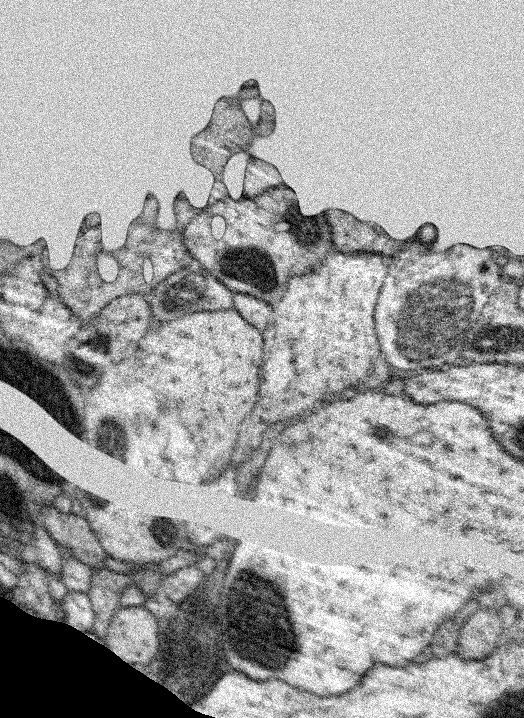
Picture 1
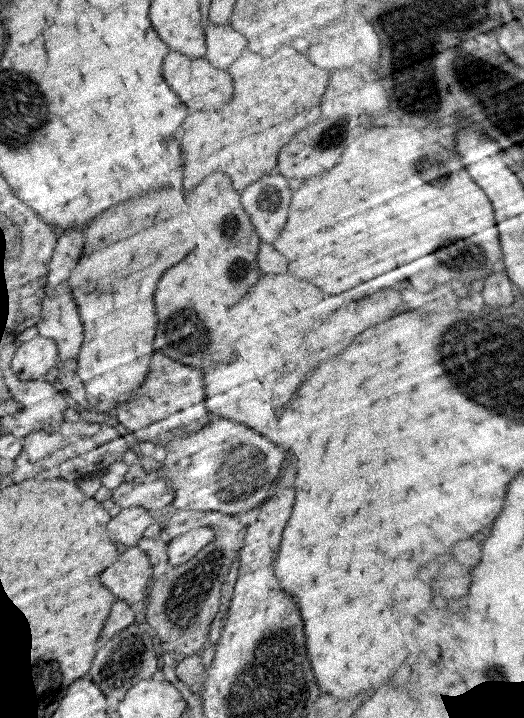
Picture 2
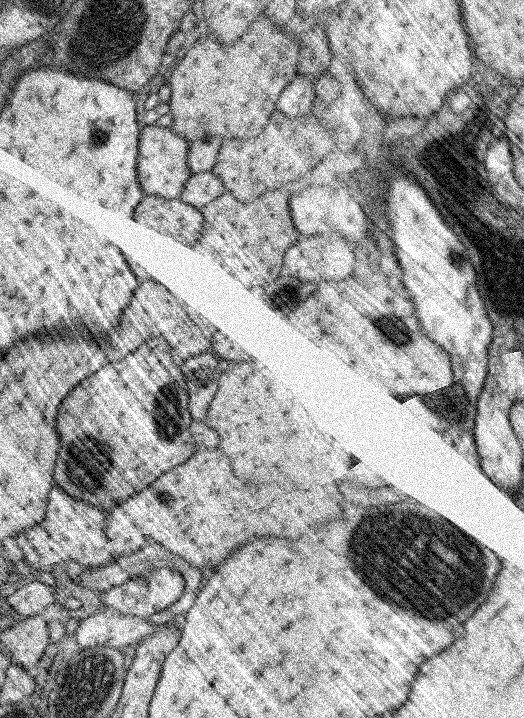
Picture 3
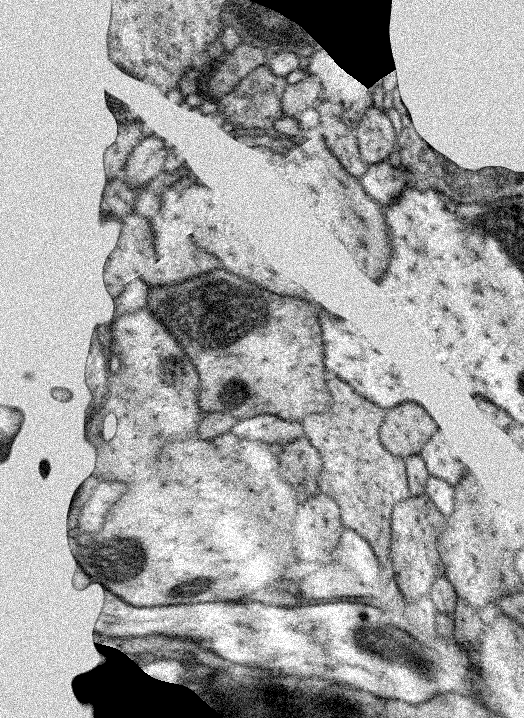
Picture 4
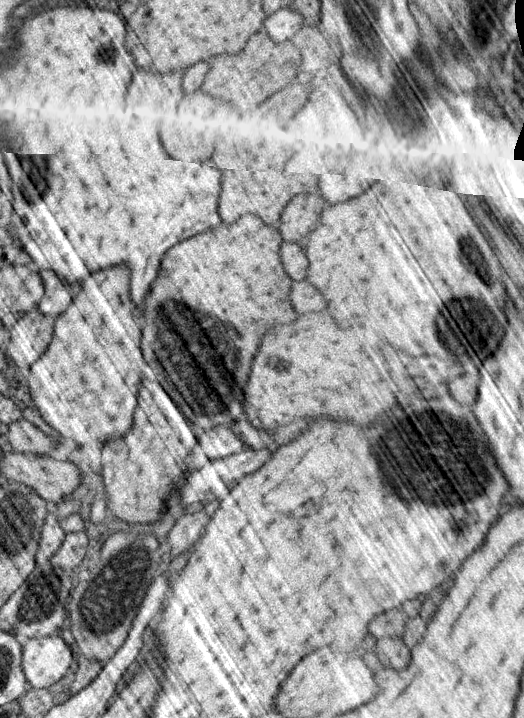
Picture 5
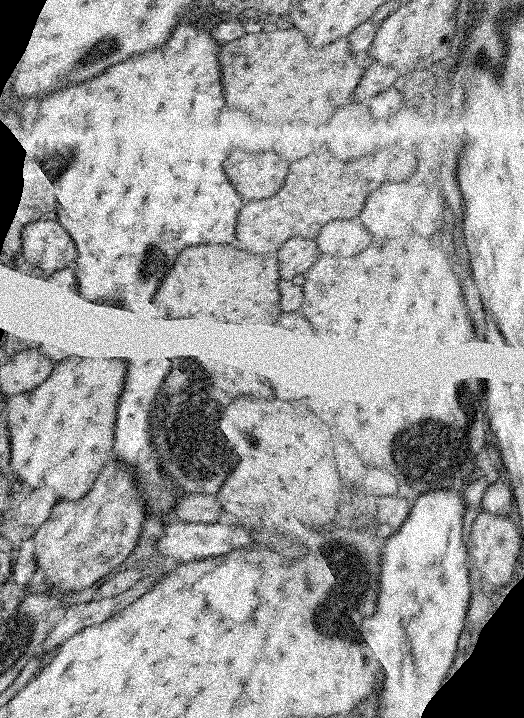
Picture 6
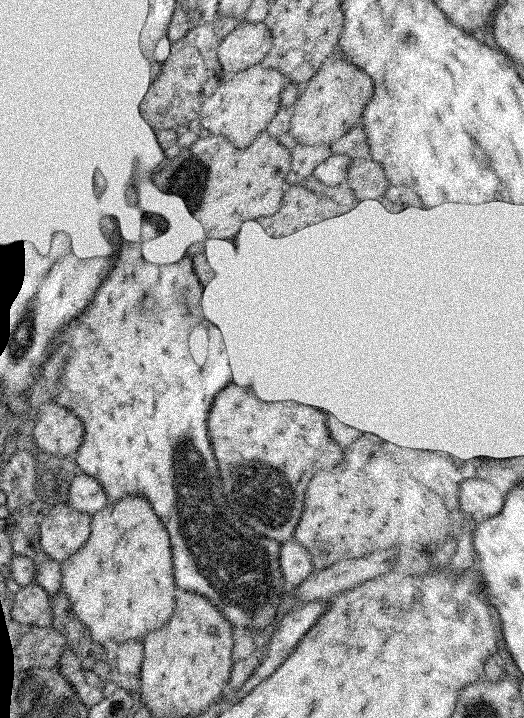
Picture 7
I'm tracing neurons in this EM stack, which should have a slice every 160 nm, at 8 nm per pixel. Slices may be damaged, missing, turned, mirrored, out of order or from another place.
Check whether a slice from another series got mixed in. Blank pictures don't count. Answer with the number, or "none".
none

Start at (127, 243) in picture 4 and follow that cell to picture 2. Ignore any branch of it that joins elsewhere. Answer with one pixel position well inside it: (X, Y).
(170, 403)

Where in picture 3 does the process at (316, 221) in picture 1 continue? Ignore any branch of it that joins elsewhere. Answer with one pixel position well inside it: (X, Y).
(110, 445)

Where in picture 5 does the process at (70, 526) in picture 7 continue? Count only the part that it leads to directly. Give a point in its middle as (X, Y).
(31, 335)

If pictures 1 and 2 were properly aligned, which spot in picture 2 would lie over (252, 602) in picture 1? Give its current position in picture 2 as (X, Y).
(497, 353)

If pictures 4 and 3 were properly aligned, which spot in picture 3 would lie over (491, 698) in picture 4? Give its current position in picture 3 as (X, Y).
(356, 22)

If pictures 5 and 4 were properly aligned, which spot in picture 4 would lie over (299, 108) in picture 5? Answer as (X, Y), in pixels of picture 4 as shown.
(364, 547)

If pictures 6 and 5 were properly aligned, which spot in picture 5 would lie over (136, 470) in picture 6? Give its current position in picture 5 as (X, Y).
(165, 422)

